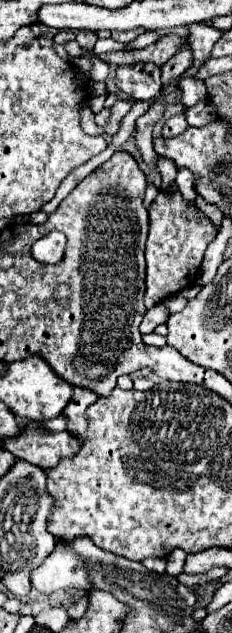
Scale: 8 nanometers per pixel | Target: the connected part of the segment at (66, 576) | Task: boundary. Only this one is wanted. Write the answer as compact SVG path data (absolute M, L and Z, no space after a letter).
M56 545L54 553L32 573L32 585L38 591L52 593L60 589L88 589L88 573L72 549Z

